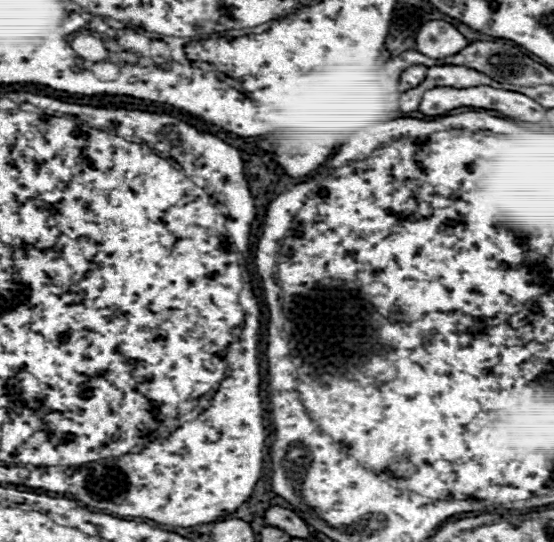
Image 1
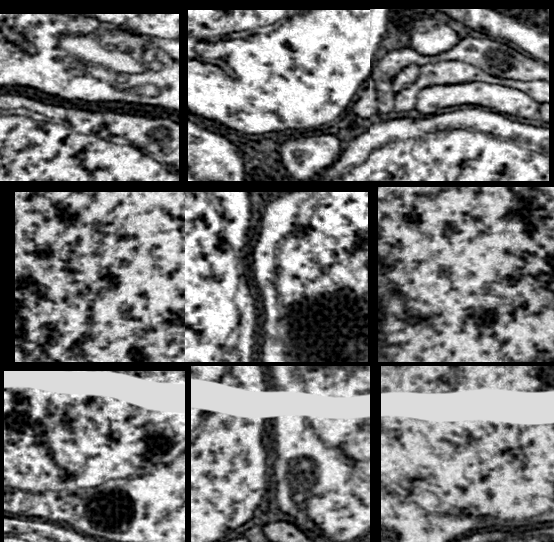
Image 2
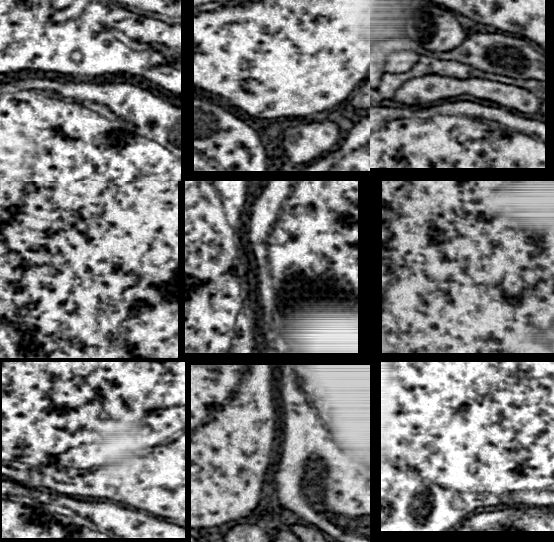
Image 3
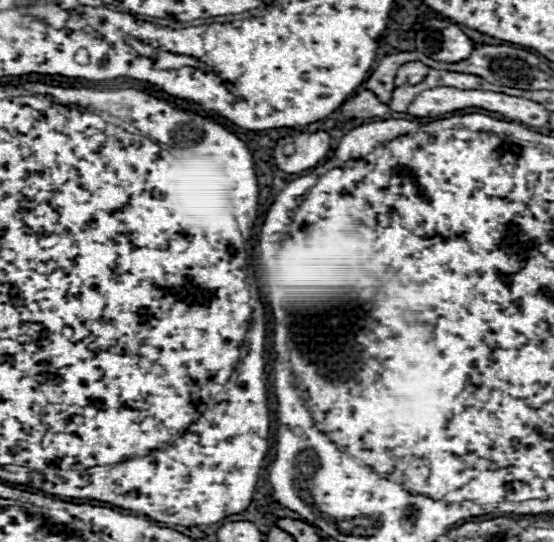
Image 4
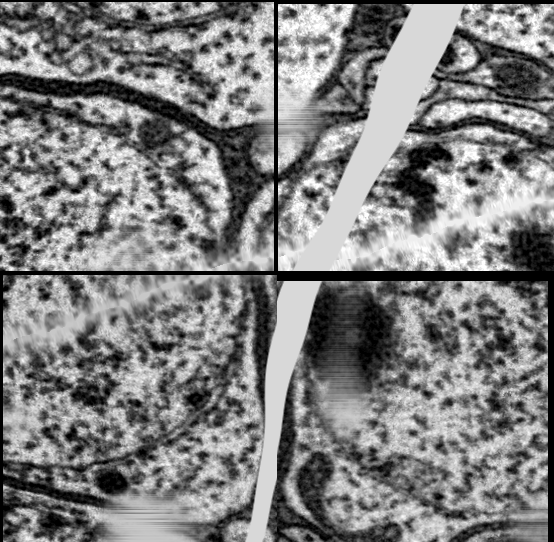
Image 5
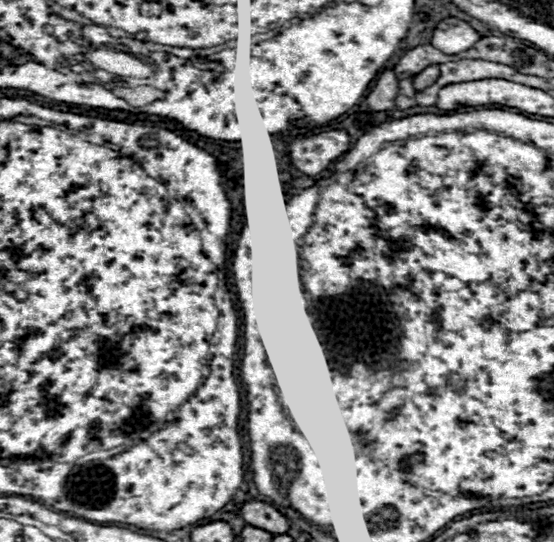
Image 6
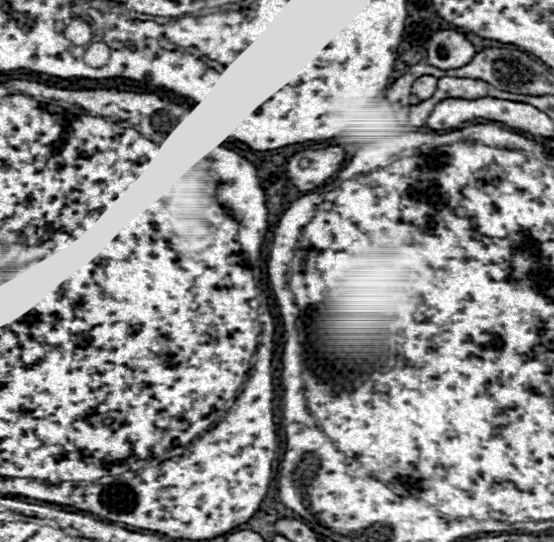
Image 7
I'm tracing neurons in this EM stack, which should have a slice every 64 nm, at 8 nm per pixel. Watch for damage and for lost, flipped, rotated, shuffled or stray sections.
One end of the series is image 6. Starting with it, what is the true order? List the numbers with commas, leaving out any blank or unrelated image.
6, 2, 1, 7, 5, 4, 3

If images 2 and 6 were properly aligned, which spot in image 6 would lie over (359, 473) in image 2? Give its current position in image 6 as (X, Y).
(370, 453)

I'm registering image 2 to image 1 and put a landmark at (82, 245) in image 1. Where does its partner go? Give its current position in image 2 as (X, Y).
(97, 247)

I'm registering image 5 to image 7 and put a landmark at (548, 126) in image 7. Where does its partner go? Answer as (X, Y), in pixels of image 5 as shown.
(543, 125)

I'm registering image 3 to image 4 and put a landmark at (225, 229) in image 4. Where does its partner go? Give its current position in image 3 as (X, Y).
(213, 220)

